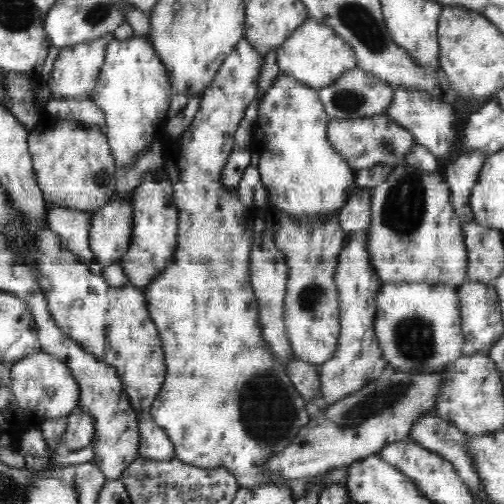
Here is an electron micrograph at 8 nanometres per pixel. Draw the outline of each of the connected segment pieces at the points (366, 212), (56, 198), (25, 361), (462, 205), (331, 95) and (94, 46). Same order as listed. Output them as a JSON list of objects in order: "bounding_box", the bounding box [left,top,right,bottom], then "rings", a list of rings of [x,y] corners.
[{"bounding_box":[338,188,370,240],"rings":[[[368,188],[355,189],[341,208],[338,216],[339,223],[343,228],[348,240],[359,231],[366,231],[370,219],[370,194]]]},{"bounding_box":[27,114,115,214],"rings":[[[44,114],[28,132],[27,143],[46,205],[62,204],[63,207],[94,214],[115,198],[115,158],[107,133],[100,127],[88,126],[75,119],[51,118]]]},{"bounding_box":[9,349,79,421],"rings":[[[36,349],[16,361],[9,370],[9,385],[17,406],[29,410],[36,421],[68,417],[77,411],[79,388],[70,369],[58,356]]]},{"bounding_box":[441,150,486,221],"rings":[[[465,150],[441,172],[444,181],[448,183],[452,207],[459,221],[474,219],[470,197],[486,159],[484,151]]]},{"bounding_box":[319,67,395,119],"rings":[[[359,67],[348,70],[330,86],[319,88],[319,99],[332,119],[352,119],[371,117],[384,113],[395,100],[395,88]]]},{"bounding_box":[46,32,114,99],"rings":[[[109,32],[100,38],[91,39],[88,42],[76,43],[72,47],[61,49],[49,81],[46,84],[51,94],[56,96],[70,95],[77,99],[90,97],[101,74],[102,66],[105,64],[107,46],[114,39],[114,33]]]}]

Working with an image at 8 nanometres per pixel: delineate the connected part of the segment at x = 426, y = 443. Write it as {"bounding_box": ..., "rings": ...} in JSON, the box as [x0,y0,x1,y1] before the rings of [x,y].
{"bounding_box":[410,412,487,498],"rings":[[[435,412],[429,413],[415,423],[410,438],[427,450],[449,460],[472,497],[487,498],[472,459],[462,445],[466,442],[466,434],[457,429],[456,425],[443,420]]]}

